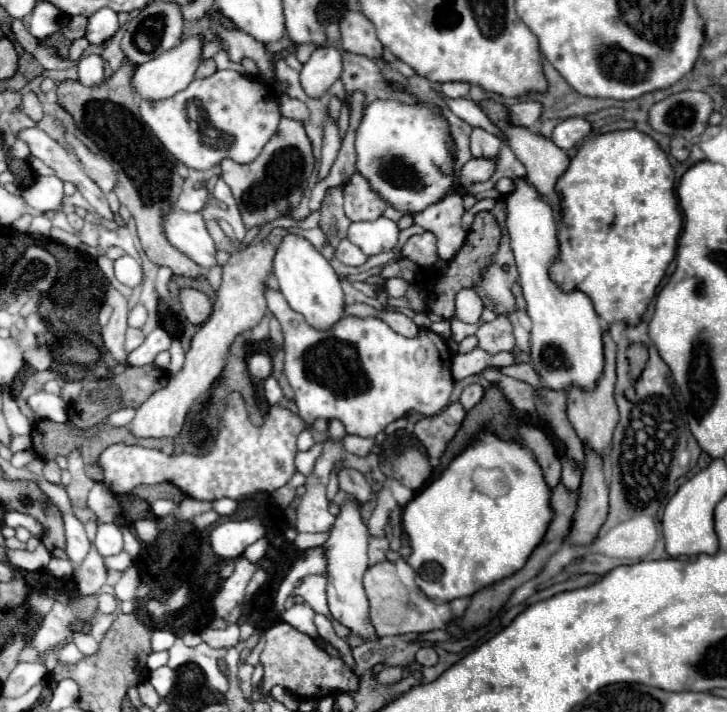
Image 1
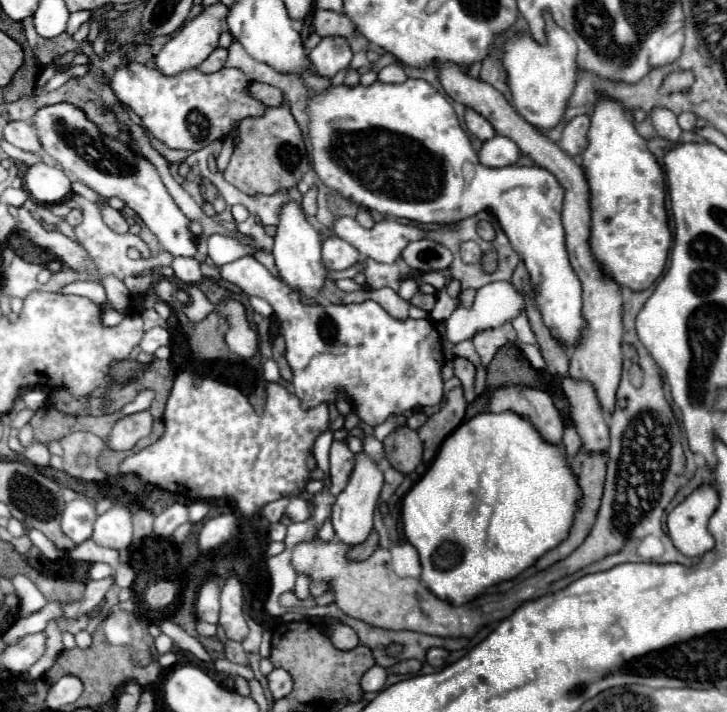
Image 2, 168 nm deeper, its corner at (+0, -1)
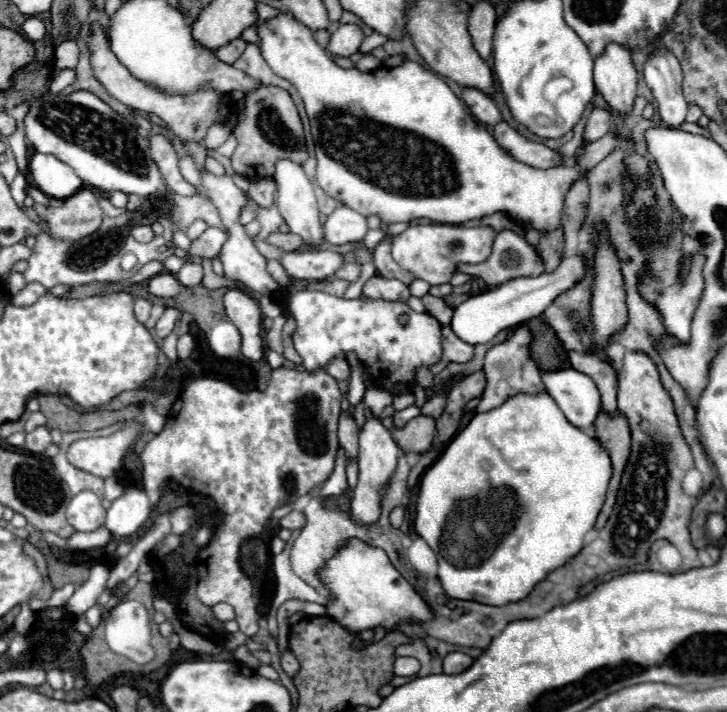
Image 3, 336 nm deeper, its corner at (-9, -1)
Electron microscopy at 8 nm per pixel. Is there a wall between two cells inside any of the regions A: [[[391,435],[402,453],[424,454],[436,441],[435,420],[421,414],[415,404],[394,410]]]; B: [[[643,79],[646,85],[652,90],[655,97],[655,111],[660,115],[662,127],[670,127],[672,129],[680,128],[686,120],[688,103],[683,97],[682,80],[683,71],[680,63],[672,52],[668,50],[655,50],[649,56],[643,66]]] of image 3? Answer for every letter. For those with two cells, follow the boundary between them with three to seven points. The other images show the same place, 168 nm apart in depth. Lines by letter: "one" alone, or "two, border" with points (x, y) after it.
A: two, border (421, 414), (415, 416), (399, 428), (393, 427)
B: one

